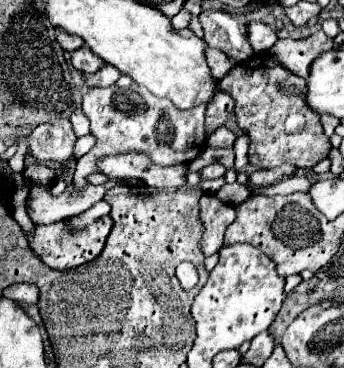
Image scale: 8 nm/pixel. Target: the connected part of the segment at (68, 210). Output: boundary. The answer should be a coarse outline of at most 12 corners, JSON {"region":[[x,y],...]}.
{"region":[[120,182],[88,186],[60,196],[33,185],[28,214],[34,224],[52,224],[80,214]]}

